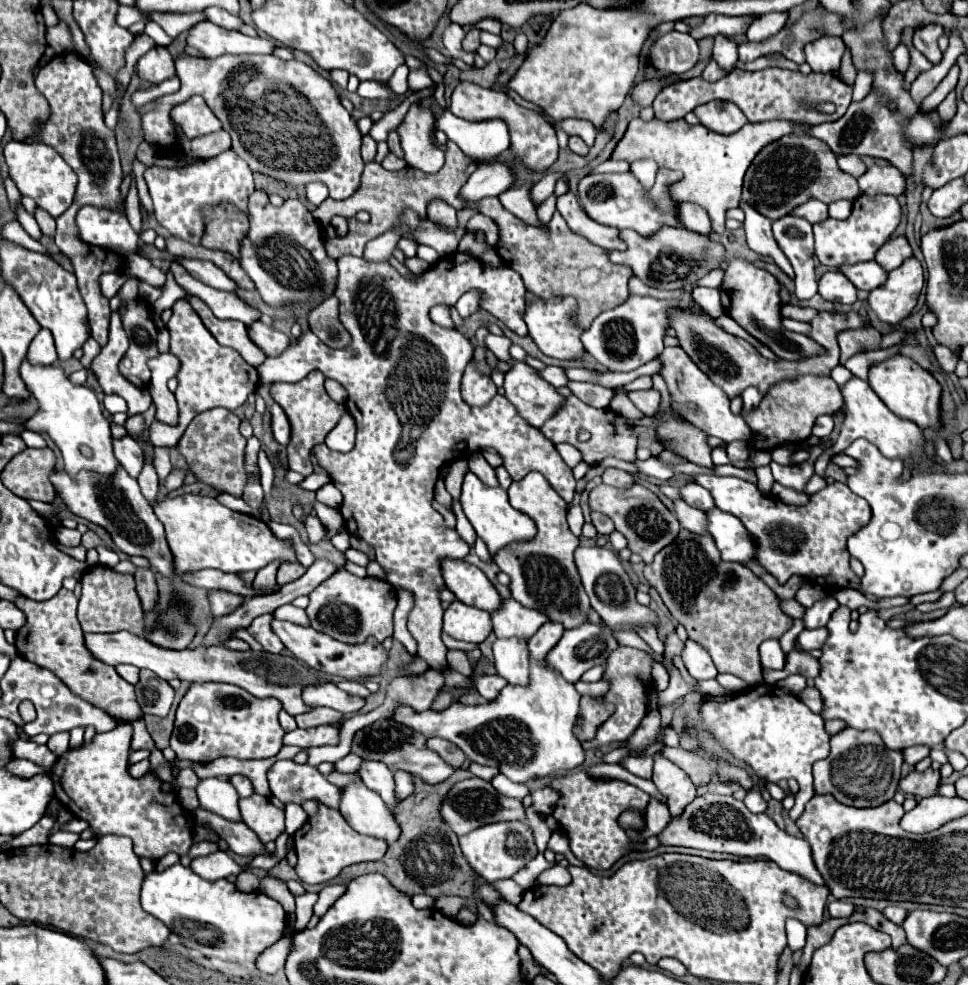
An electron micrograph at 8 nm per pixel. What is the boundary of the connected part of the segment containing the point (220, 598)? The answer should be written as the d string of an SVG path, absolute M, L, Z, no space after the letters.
M210 592L210 604L212 604L212 614L214 618L220 618L220 616L226 616L228 612L232 612L234 608L238 608L240 604L244 602L242 596L236 596L236 594L230 594L230 592Z

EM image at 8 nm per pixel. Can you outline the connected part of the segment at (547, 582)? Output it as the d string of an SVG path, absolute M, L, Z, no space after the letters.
M530 472L526 478L512 482L507 493L511 506L530 516L536 522L538 530L532 540L508 544L494 556L498 568L512 580L512 598L528 608L544 612L552 622L564 624L564 628L580 626L582 622L586 622L590 602L574 566L574 550L578 548L580 540L568 530L568 504L554 492L554 488L546 482L544 476L540 476L540 472Z

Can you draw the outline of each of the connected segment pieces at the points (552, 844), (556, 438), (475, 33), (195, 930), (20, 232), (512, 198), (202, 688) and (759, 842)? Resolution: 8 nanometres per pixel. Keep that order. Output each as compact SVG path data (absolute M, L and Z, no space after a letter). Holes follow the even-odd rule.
M564 832L562 833L562 838L560 833L558 833L558 840L549 840L547 847L554 853L564 854L570 865L579 867L584 866L584 863L572 854L569 847L568 837L564 834Z
M566 396L564 400L564 408L560 408L556 412L556 416L552 416L548 422L544 422L538 428L552 444L560 444L560 442L568 442L572 446L576 446L582 452L582 460L590 466L596 468L604 458L614 456L620 460L630 460L632 462L632 450L636 450L636 442L638 442L638 434L634 430L632 424L628 424L624 418L608 412L608 410L598 410L592 408L588 404L584 404L582 400L578 400L576 396ZM580 428L586 428L590 432L590 440L580 442L576 438L576 432Z
M472 28L468 34L466 34L466 38L462 40L462 48L466 50L466 52L476 52L478 50L478 46L480 46L480 30L478 28Z
M172 864L170 868L158 872L150 872L144 876L142 882L142 892L140 892L140 902L142 908L156 916L160 922L164 922L170 932L180 936L180 944L184 944L186 948L196 948L198 952L202 952L206 958L220 958L220 960L228 960L228 962L236 962L236 964L254 964L258 954L264 952L268 946L272 946L276 940L282 938L282 930L286 926L286 912L282 908L280 902L268 898L262 892L240 892L236 890L234 884L230 884L228 880L216 880L216 882L208 882L204 878L200 878L198 874L192 872L192 868L186 868L182 864Z
M14 220L14 222L8 222L6 226L2 226L2 236L4 236L6 240L10 240L10 242L22 246L22 248L26 248L26 250L40 252L40 254L46 254L46 256L52 258L52 254L50 254L50 252L48 252L48 250L46 250L38 240L30 238L30 236L24 232L24 228L22 228L16 220Z
M526 182L526 184L520 184L520 186L516 186L516 188L510 188L510 190L502 192L502 194L498 196L498 200L500 200L500 204L502 204L508 212L512 212L516 218L524 220L526 224L536 224L536 226L540 226L542 222L538 220L536 208L534 208L534 204L532 204L532 200L530 200L530 190L532 190L532 186L534 186L534 182Z
M190 684L178 704L170 748L180 760L212 762L220 756L272 758L282 748L284 730L278 724L282 704L276 698L256 700L234 684Z
M704 794L696 796L692 804L688 804L686 812L680 818L672 818L666 830L658 836L662 844L670 846L688 846L698 850L710 850L710 852L722 852L722 854L734 854L738 858L758 858L764 856L772 862L776 862L782 870L788 870L792 874L798 874L800 878L824 886L820 872L816 870L810 854L810 846L804 838L794 838L788 832L780 830L774 820L766 814L752 814L742 800L736 800L732 796L718 796L718 794Z

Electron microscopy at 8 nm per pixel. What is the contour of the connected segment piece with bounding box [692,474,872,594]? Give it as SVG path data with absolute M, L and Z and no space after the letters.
M698 474L698 476L692 476L692 480L700 486L704 486L712 494L716 508L726 510L726 512L734 514L736 518L740 518L740 522L744 524L744 528L748 530L748 534L752 536L752 540L756 544L754 560L766 572L770 572L778 580L778 584L784 584L790 576L796 574L796 576L802 576L818 586L822 586L826 594L834 594L842 588L860 590L860 578L850 570L850 564L848 564L850 556L846 550L846 538L850 534L854 534L856 530L860 530L864 524L868 524L868 520L872 518L872 510L870 510L870 504L864 498L850 492L850 488L846 484L842 484L842 482L828 484L824 490L812 494L806 504L788 506L780 498L766 496L754 484L744 482L740 478L716 476L716 474Z

